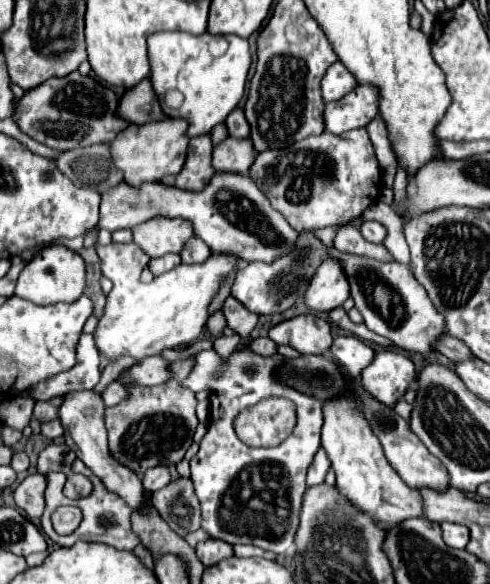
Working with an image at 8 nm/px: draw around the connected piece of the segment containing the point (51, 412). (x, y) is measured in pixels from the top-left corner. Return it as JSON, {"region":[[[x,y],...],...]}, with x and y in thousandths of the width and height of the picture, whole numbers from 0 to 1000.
{"region":[[[108,682],[108,685],[96,685],[96,688],[76,688],[71,702],[67,702],[67,716],[84,726],[116,716],[120,692],[124,692],[124,682]]]}

